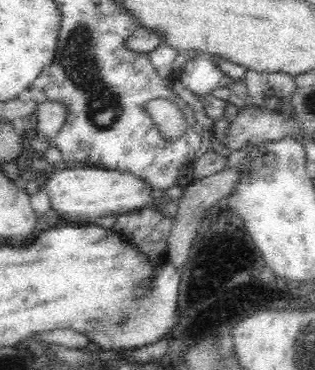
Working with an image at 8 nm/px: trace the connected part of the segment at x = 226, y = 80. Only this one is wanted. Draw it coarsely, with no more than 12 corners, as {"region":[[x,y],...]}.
{"region":[[197,54],[175,77],[199,98],[230,86],[209,56]]}

